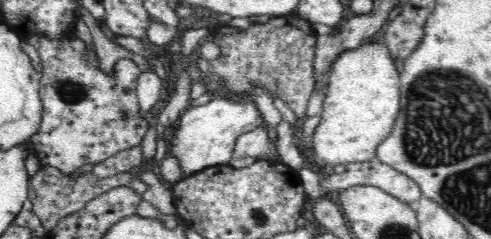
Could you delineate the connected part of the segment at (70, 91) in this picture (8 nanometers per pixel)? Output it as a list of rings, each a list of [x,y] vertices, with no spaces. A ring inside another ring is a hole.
[[[26,30],[21,35],[22,41],[26,41],[30,45],[36,47],[38,54],[40,54],[40,60],[42,60],[42,73],[39,73],[39,95],[43,103],[42,124],[39,127],[39,132],[31,137],[31,141],[27,141],[27,147],[30,151],[35,153],[36,157],[40,160],[40,163],[43,165],[56,166],[66,174],[70,174],[71,172],[80,169],[80,167],[84,167],[84,165],[90,165],[90,163],[96,165],[102,161],[106,161],[106,159],[112,157],[114,153],[124,151],[124,149],[130,149],[130,147],[135,144],[141,145],[145,135],[150,130],[150,127],[148,122],[142,117],[136,93],[136,81],[138,81],[138,75],[140,75],[140,67],[138,67],[133,60],[121,58],[118,60],[118,63],[116,63],[116,67],[114,67],[114,73],[112,73],[112,75],[104,75],[102,71],[96,69],[96,52],[94,51],[94,48],[88,47],[86,43],[82,43],[78,37],[66,37],[62,43],[50,41],[50,38],[56,38],[56,36],[50,36],[50,34],[38,32],[38,30],[35,32],[32,32],[32,30]],[[124,115],[130,115],[130,119],[126,121]]]

